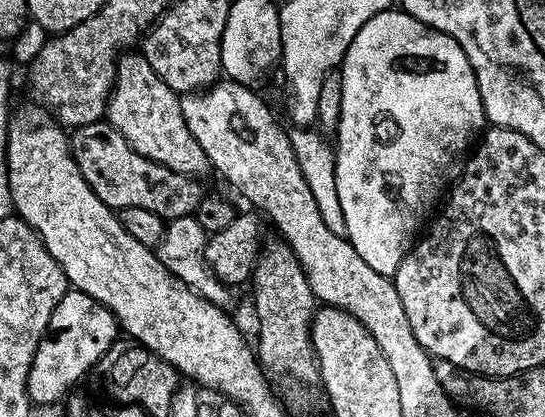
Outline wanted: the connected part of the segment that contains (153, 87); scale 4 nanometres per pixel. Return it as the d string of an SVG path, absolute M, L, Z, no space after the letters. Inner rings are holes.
M126 51L117 58L114 66L114 90L111 91L110 100L106 103L105 120L116 131L120 131L120 135L124 135L124 139L128 143L128 147L132 147L132 151L136 151L172 171L186 173L190 177L199 179L205 178L205 173L211 172L208 155L204 155L200 143L196 143L192 131L188 131L188 125L184 123L179 94L175 93L172 87L168 87L168 83L164 83L164 79L160 79L160 75L156 75L156 71L152 71L148 59L142 56L141 52Z

